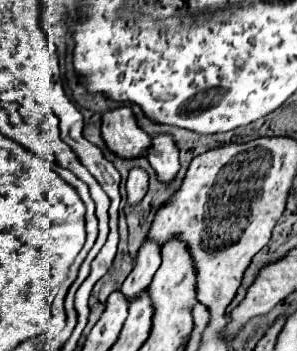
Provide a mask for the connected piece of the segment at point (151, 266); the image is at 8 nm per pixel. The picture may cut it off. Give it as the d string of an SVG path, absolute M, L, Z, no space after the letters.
M147 238L135 258L135 266L133 266L131 274L127 276L127 280L121 286L123 296L127 296L129 302L131 302L131 296L139 296L139 292L143 292L143 288L149 288L151 278L157 272L159 264L161 264L159 246Z

